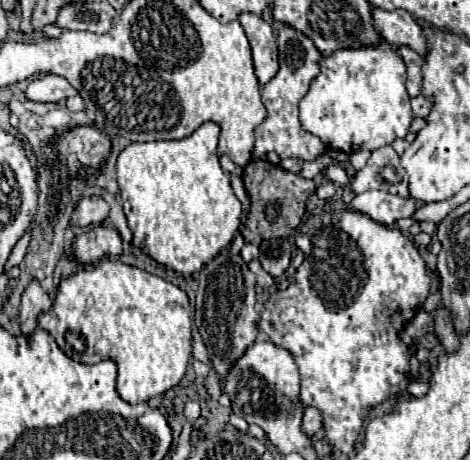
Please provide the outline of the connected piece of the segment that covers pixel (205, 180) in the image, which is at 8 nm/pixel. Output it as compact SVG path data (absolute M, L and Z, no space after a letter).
M214 122L202 124L194 134L184 140L168 142L144 142L126 146L116 162L118 184L124 202L124 214L134 234L132 244L152 256L158 264L164 264L180 274L192 274L208 264L222 248L226 248L240 228L242 204L228 184L228 174L218 164L218 134L220 128Z

